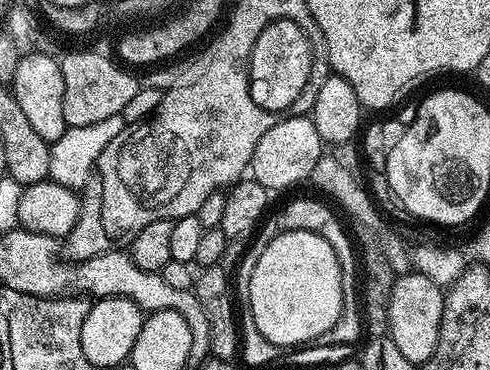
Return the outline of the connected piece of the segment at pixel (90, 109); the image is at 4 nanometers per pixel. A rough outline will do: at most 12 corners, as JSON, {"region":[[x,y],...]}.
{"region":[[101,57],[61,62],[63,119],[119,116],[139,87]]}

